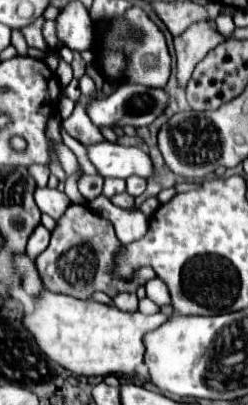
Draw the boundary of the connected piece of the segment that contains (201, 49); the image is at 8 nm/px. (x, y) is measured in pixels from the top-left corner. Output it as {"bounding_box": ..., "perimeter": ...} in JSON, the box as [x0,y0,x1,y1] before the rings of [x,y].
{"bounding_box":[175,20,225,86],"perimeter":[[[209,20],[191,24],[181,36],[175,38],[177,80],[181,86],[187,84],[187,80],[193,74],[193,68],[207,56],[207,52],[211,52],[221,42],[225,42],[225,36],[221,36],[209,24]]]}

